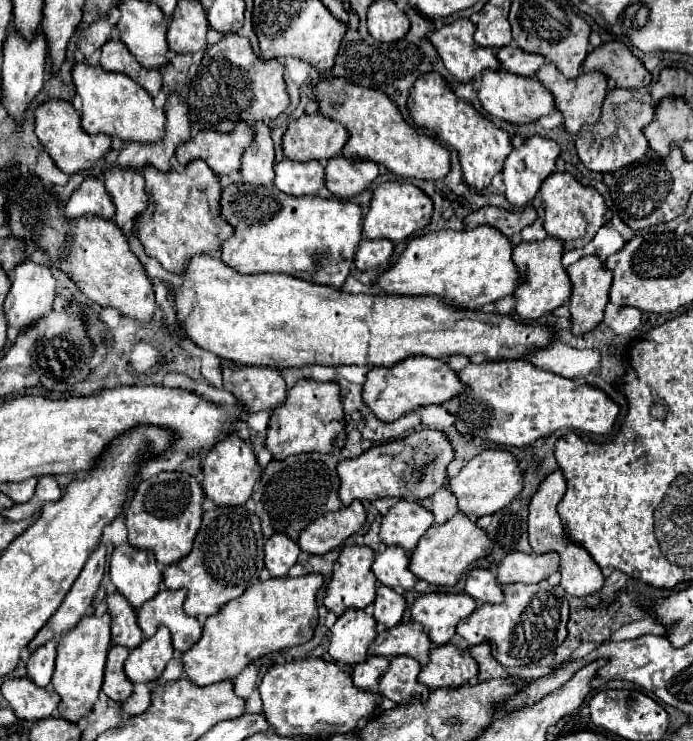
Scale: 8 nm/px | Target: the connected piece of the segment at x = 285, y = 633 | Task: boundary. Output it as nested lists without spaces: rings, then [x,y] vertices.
[[[320,573],[258,581],[244,595],[222,605],[216,615],[206,619],[204,633],[194,649],[182,655],[190,681],[204,687],[222,679],[234,679],[252,659],[306,643],[318,625],[316,593],[322,583],[324,575]]]

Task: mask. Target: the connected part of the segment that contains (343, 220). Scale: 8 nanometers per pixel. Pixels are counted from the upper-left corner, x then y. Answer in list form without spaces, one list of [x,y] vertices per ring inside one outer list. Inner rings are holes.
[[[242,183],[224,187],[222,217],[236,229],[236,233],[222,243],[222,261],[232,269],[248,275],[284,273],[336,289],[342,289],[350,275],[354,253],[362,239],[362,211],[356,203],[322,197],[290,197],[280,191],[276,193],[274,187],[246,187]]]

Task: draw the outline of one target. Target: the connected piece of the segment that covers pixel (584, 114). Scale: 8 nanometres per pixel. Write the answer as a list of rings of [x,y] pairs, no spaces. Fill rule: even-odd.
[[[546,63],[538,71],[538,79],[554,95],[556,107],[562,111],[562,115],[564,115],[564,127],[566,127],[566,131],[570,135],[578,133],[578,129],[582,125],[594,125],[594,123],[598,123],[600,113],[602,113],[602,101],[606,99],[606,93],[608,93],[606,77],[602,77],[602,73],[582,73],[576,79],[566,79],[566,77],[562,77],[562,73],[558,73],[558,67],[554,63]]]

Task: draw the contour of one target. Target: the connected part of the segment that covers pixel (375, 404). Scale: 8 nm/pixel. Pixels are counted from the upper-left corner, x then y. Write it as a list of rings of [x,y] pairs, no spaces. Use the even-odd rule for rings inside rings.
[[[408,357],[394,367],[372,367],[366,375],[362,397],[368,407],[376,413],[382,421],[396,421],[398,417],[416,411],[426,405],[442,405],[450,401],[450,397],[458,397],[464,393],[466,387],[458,379],[458,375],[448,367],[448,363],[430,357]]]

